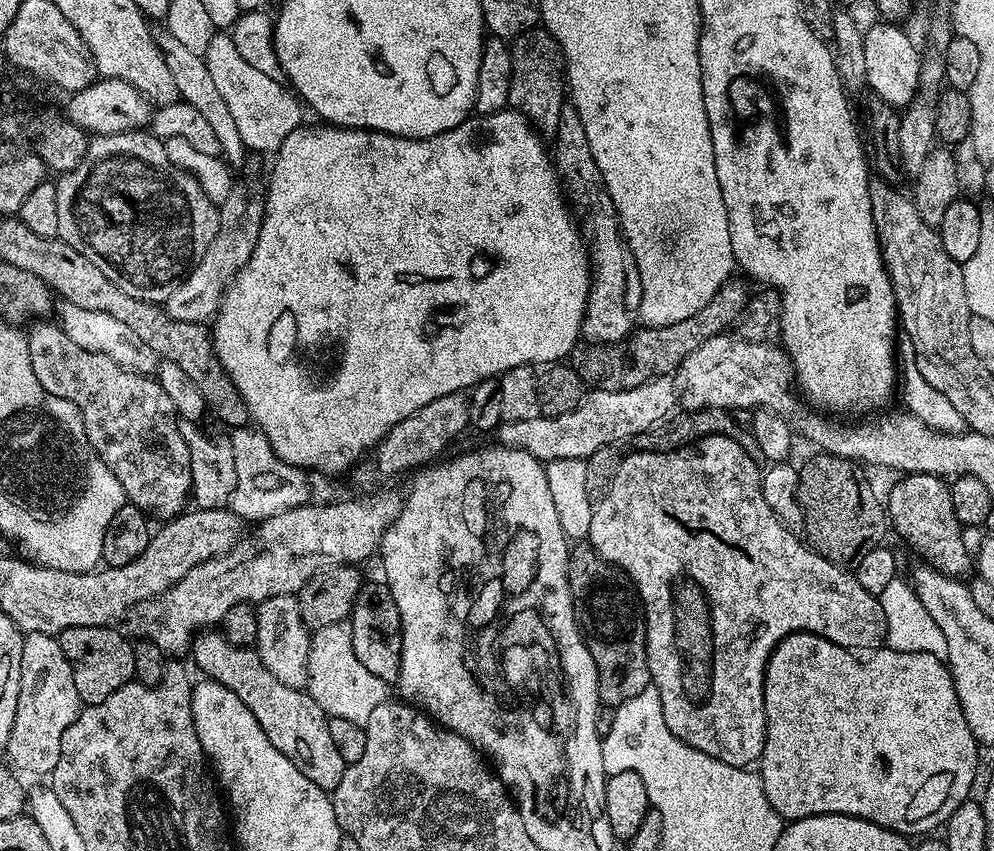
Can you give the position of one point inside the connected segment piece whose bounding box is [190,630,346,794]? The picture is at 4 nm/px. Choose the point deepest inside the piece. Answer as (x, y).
(295, 723)

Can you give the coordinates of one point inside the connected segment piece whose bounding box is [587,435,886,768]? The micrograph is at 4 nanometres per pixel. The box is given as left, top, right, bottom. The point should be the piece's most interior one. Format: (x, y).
(699, 508)

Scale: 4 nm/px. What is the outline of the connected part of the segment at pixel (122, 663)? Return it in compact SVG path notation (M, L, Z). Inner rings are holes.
M74 626L70 630L59 633L58 639L66 658L70 662L70 670L74 674L74 686L78 686L78 698L81 705L106 702L114 690L133 683L134 648L133 641L127 640L112 626Z

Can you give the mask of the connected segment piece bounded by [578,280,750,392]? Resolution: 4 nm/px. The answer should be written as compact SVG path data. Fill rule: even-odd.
M731 280L719 288L718 293L691 318L674 322L665 328L640 326L619 346L588 346L580 356L578 371L593 389L617 392L642 386L656 376L671 376L676 367L703 342L721 335L736 323L747 309L750 292L738 280Z

